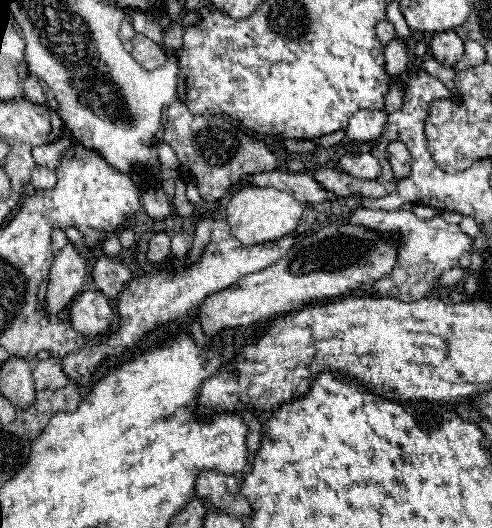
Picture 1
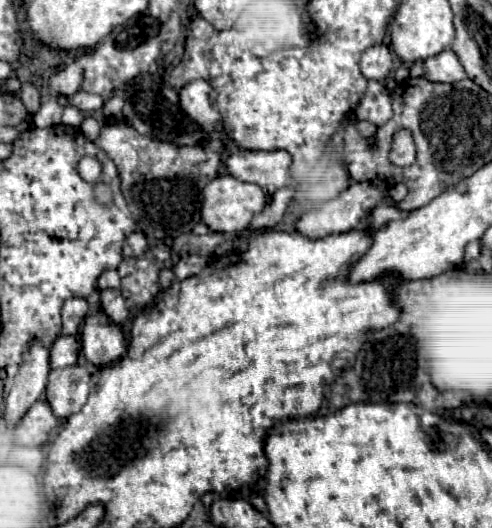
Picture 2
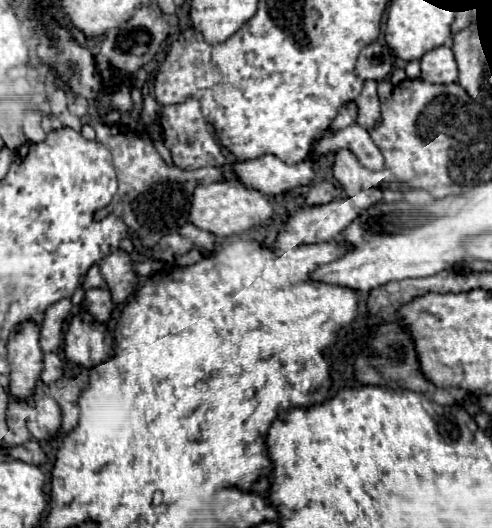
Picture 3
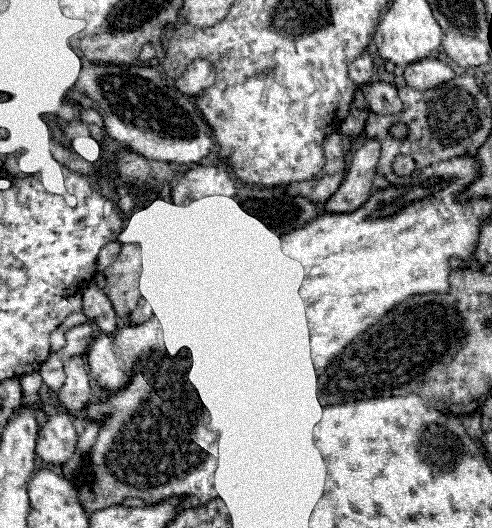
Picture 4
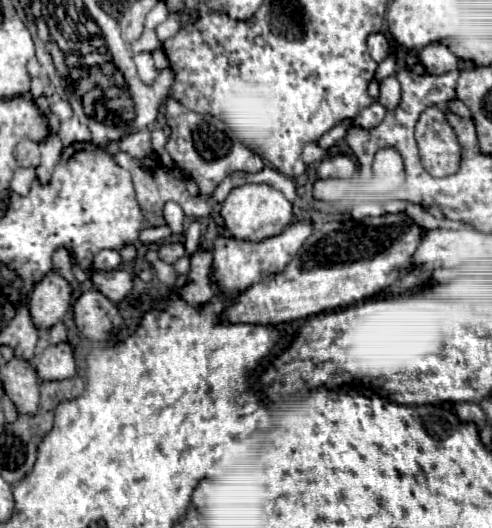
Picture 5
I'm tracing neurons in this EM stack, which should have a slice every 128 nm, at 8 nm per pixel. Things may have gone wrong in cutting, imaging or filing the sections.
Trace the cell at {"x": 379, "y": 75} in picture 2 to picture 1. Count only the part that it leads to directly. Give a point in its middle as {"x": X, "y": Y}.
{"x": 385, "y": 31}

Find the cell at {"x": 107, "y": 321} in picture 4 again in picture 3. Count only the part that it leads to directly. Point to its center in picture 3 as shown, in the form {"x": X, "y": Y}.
{"x": 98, "y": 301}

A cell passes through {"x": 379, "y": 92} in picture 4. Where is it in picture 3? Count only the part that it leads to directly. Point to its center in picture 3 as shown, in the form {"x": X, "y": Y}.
{"x": 369, "y": 116}

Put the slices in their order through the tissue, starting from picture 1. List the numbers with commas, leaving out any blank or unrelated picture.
1, 5, 3, 2, 4

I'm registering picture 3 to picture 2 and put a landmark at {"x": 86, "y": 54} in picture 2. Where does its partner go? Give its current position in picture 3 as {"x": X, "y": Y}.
{"x": 82, "y": 59}

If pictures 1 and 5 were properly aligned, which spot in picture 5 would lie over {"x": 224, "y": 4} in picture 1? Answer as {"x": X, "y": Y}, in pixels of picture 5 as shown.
{"x": 222, "y": 6}

